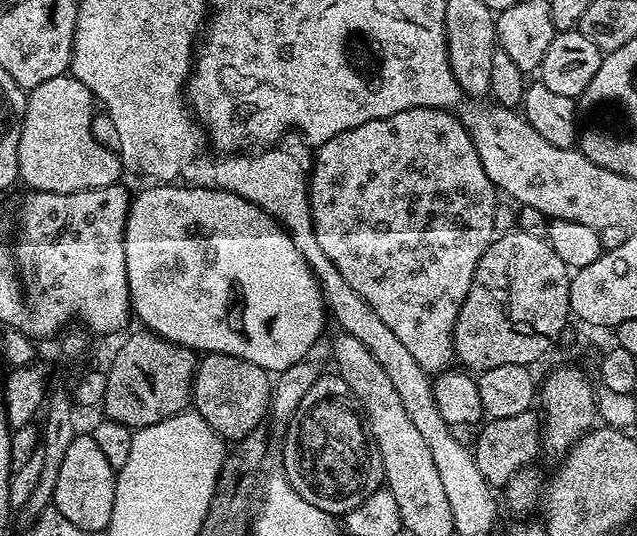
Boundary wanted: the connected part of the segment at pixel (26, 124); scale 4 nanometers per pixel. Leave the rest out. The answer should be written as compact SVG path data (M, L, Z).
M72 74L51 78L47 82L42 82L40 86L28 89L25 98L25 117L21 120L21 133L19 134L19 180L22 185L26 184L26 189L51 194L71 194L79 190L99 190L99 186L111 186L122 179L123 169L120 156L110 145L108 148L107 145L100 144L96 134L93 133L93 108L95 109L95 101L91 90L87 90L87 86L83 86L83 82L79 82L79 78L75 78Z

